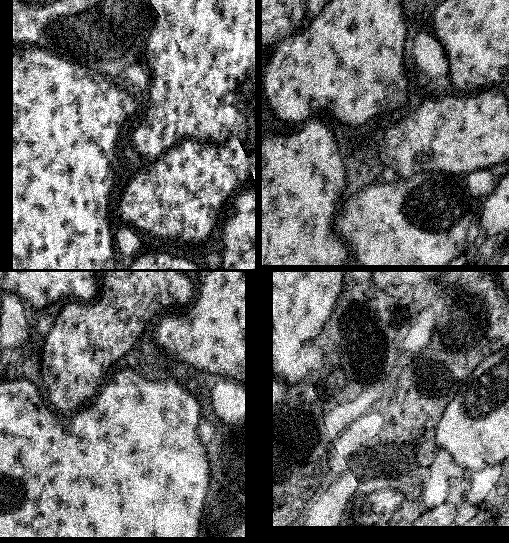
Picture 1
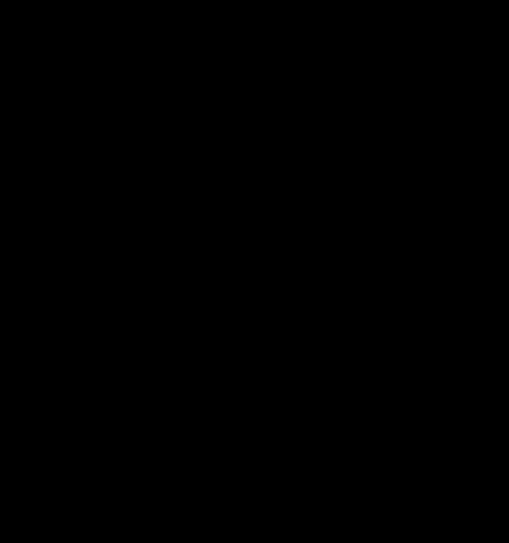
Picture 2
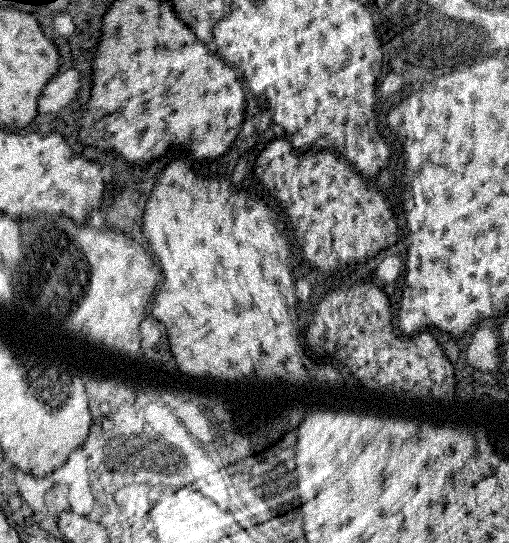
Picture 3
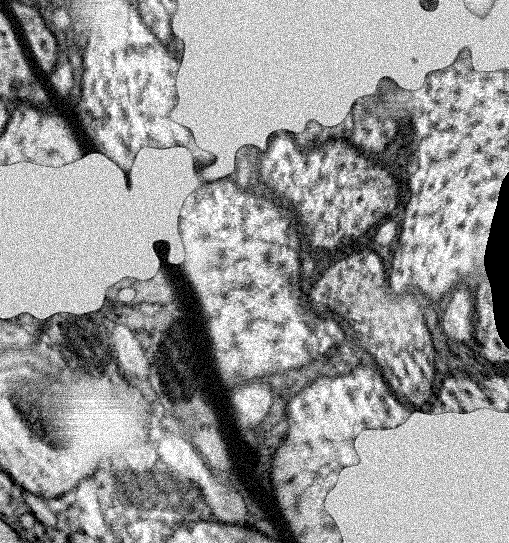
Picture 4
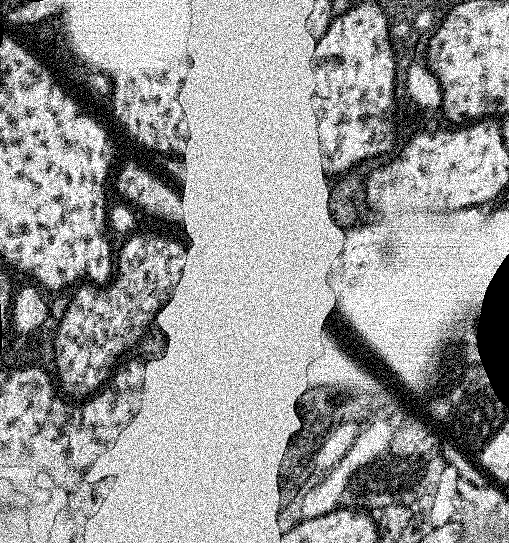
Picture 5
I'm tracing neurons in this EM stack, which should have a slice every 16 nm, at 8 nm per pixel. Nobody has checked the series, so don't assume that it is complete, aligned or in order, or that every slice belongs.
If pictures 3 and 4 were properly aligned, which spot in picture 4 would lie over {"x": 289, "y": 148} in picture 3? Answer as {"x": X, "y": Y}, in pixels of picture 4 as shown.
{"x": 294, "y": 144}

